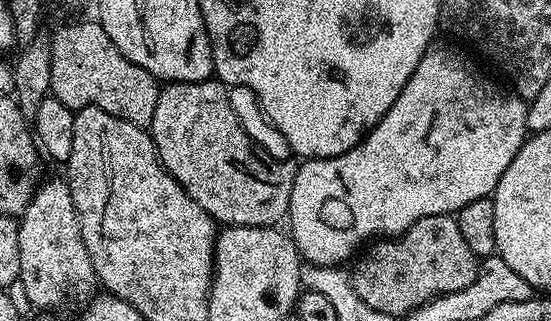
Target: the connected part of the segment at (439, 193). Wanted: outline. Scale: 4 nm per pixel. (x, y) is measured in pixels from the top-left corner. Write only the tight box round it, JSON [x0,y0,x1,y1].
[287,42,529,268]

